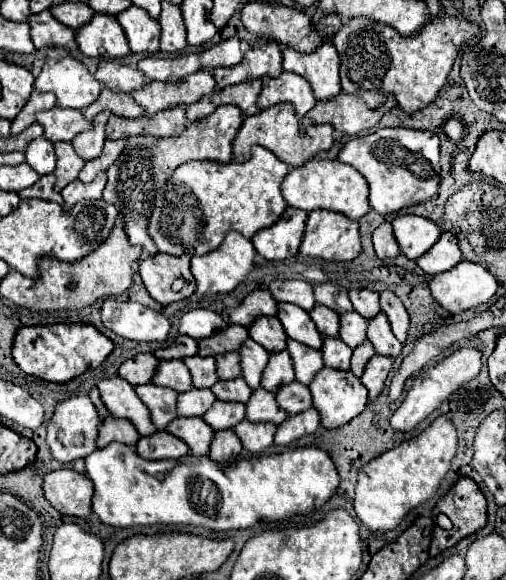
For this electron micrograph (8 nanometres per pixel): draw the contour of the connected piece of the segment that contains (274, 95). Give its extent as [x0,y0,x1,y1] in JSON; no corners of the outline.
[258,71,316,119]

